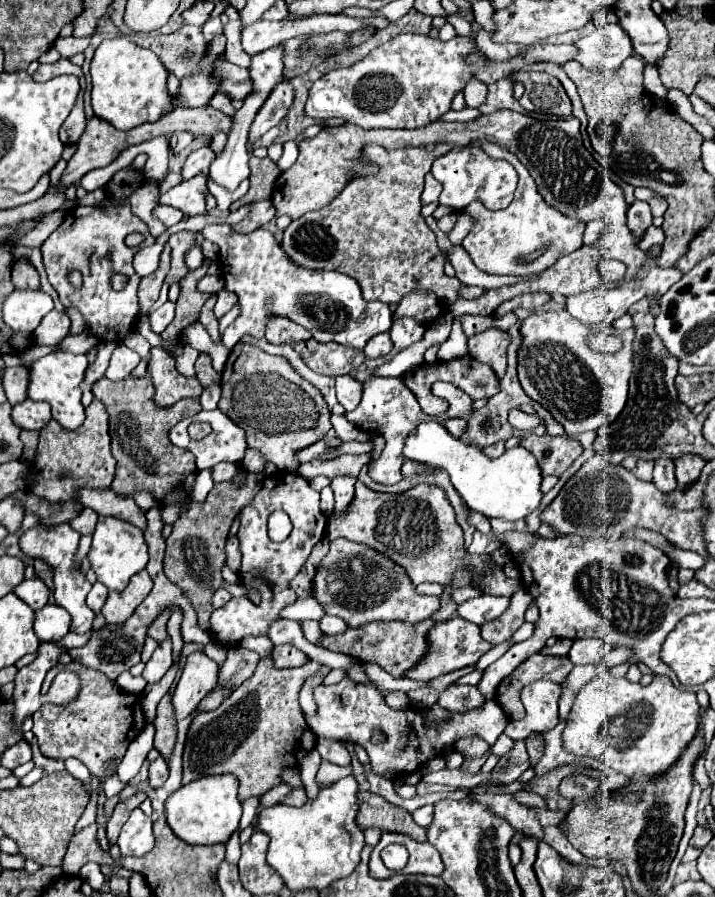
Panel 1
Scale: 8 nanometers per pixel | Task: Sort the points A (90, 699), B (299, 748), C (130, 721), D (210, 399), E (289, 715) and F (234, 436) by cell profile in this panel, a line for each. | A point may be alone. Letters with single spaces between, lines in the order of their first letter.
A C
B E
D
F

